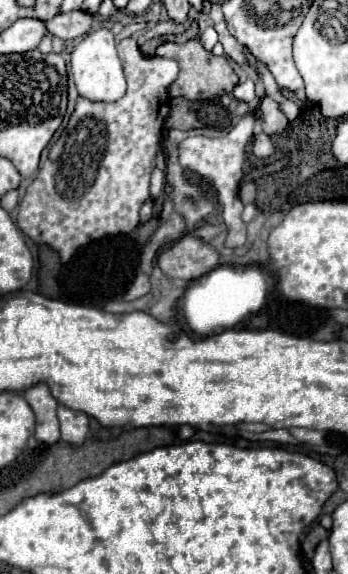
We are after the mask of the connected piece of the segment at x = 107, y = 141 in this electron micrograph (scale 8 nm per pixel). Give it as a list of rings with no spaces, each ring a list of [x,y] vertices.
[[[125,38],[117,46],[127,78],[127,92],[117,102],[91,102],[83,96],[77,98],[77,106],[63,134],[49,150],[45,170],[29,184],[17,214],[17,226],[35,244],[49,244],[55,248],[63,262],[69,262],[77,248],[115,234],[129,234],[139,224],[139,208],[149,202],[149,176],[155,164],[155,156],[161,152],[161,128],[169,114],[167,88],[177,78],[177,62],[169,58],[143,56],[133,38]]]

